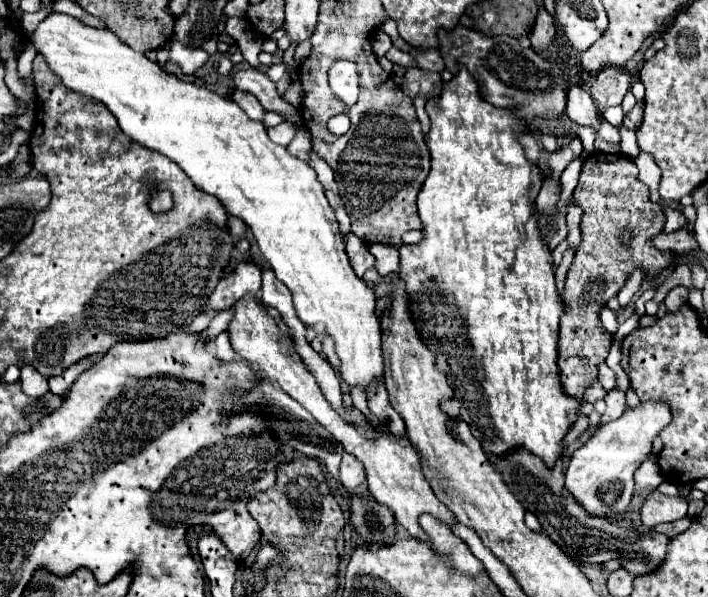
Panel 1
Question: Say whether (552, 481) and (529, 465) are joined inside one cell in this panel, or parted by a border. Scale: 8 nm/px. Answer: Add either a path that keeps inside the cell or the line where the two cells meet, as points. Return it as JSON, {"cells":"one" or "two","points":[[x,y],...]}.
{"cells":"one","points":[[541,474]]}

